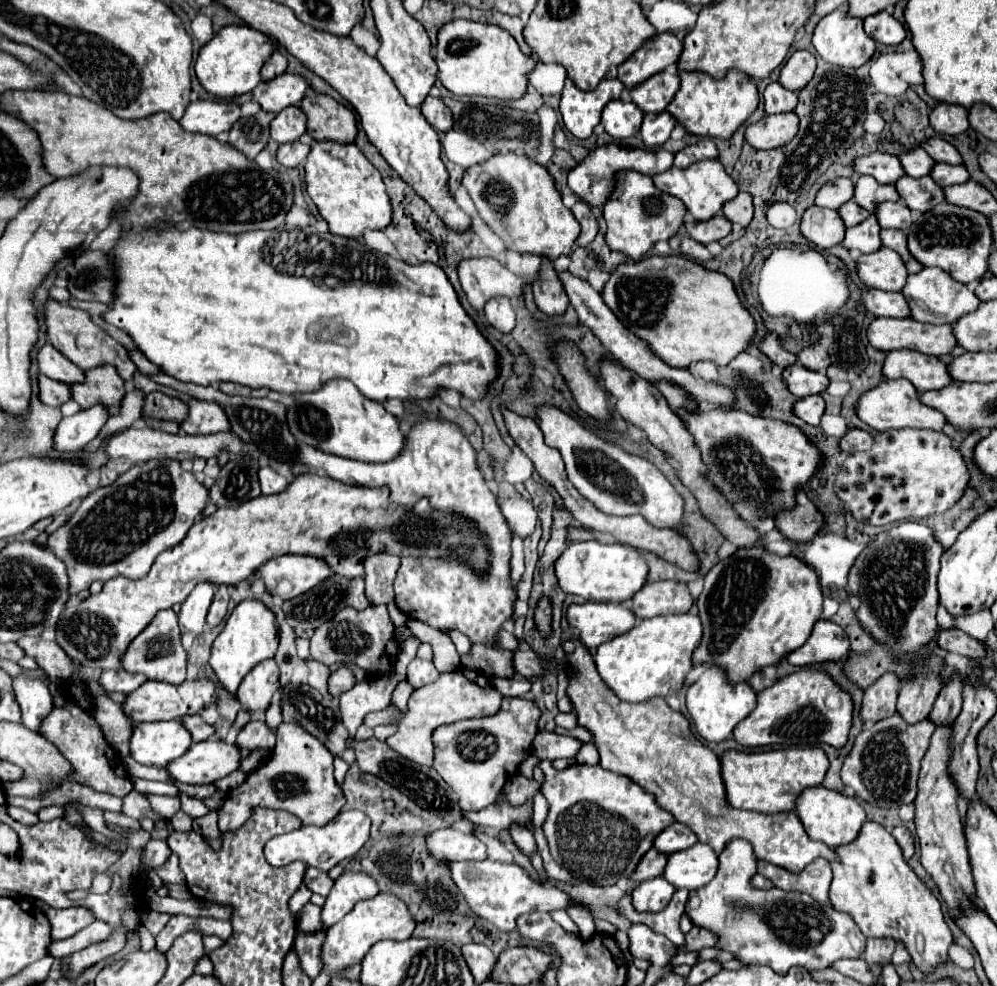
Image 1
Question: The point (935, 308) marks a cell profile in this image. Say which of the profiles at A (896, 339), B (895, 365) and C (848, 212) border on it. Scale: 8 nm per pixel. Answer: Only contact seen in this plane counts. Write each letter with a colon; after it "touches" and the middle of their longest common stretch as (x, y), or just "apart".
A: touches (928, 324)
B: apart
C: apart

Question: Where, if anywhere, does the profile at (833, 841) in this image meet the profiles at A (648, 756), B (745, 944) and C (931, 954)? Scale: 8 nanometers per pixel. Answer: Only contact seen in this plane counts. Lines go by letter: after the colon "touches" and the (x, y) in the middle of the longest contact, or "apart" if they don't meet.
A: touches (807, 833)
B: apart
C: touches (853, 840)

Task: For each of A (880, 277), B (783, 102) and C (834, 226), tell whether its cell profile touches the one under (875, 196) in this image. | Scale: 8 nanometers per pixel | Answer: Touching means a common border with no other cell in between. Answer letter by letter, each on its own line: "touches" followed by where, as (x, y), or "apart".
A: apart
B: apart
C: apart

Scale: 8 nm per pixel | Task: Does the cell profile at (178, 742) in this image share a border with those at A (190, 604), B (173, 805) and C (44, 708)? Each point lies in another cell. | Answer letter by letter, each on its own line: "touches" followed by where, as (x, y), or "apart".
A: apart
B: apart
C: apart

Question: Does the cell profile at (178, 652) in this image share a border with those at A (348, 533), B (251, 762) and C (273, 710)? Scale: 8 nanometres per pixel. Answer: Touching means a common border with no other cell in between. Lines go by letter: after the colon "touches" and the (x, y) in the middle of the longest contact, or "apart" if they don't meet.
A: touches (140, 633)
B: apart
C: apart

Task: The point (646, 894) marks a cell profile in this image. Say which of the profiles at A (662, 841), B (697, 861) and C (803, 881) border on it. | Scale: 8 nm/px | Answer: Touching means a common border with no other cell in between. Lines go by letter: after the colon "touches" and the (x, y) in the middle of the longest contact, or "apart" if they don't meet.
A: apart
B: touches (669, 881)
C: apart

